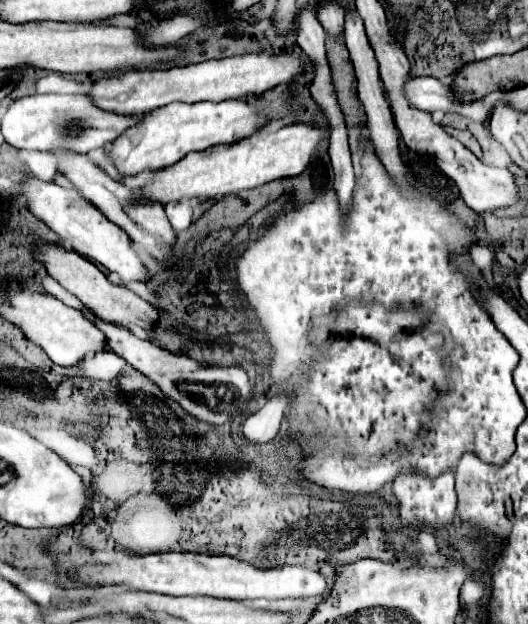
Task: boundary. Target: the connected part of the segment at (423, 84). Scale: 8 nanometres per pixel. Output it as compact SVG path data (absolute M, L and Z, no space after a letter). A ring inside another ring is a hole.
M412 78L406 86L406 98L412 106L418 106L426 112L456 112L462 104L452 92L450 84L444 84L436 78Z

